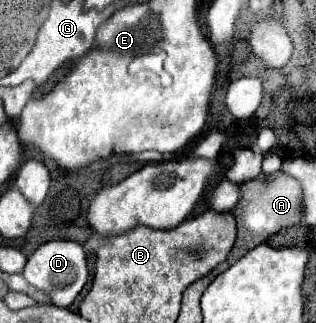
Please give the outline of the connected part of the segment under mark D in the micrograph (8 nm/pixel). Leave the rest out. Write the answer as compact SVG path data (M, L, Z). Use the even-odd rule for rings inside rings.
M65 239L47 241L29 257L25 271L23 271L23 277L27 279L29 285L33 285L35 289L39 289L47 297L51 297L49 301L53 305L69 307L77 299L77 295L83 291L85 283L89 281L85 249L83 249L83 245L79 245L75 241L65 241Z

